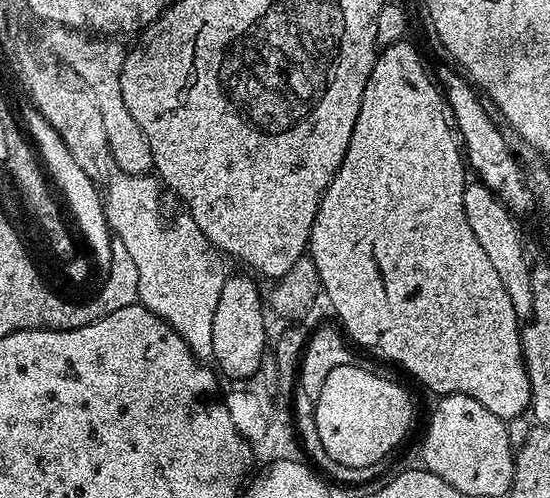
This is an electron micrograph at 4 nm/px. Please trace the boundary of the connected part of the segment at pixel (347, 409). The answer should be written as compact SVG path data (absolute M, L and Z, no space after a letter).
M339 365L339 369L331 369L331 373L327 373L323 389L319 389L319 397L315 400L315 426L319 429L323 449L327 449L327 453L331 453L339 465L376 468L380 459L387 458L404 441L413 423L413 403L399 383L396 378L383 381L376 370L368 371L360 365Z

